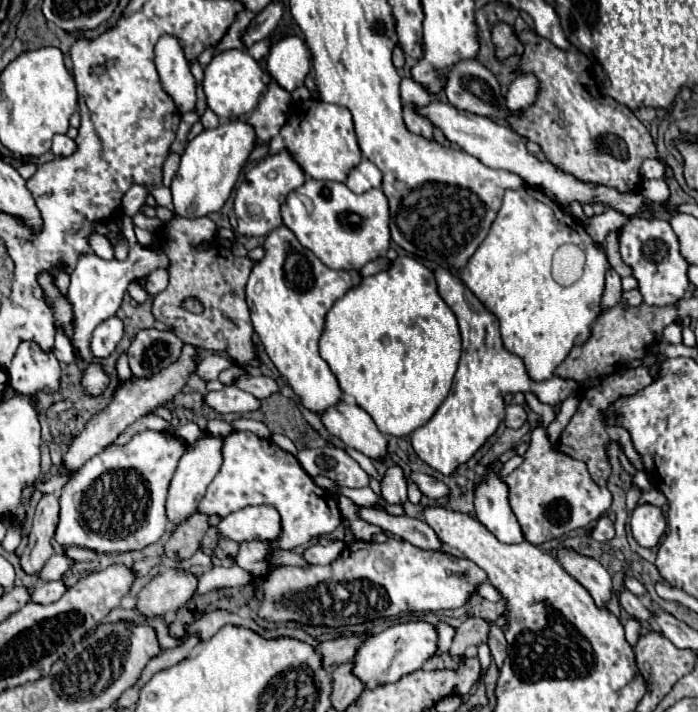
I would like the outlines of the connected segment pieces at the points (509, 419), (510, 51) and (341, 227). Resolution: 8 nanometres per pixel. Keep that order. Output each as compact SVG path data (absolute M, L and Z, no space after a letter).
M510 403L506 407L506 427L520 429L524 423L526 423L526 411L524 411L524 407Z
M494 23L492 43L494 43L494 49L496 49L498 61L504 61L512 55L522 55L522 51L524 51L522 43L518 41L518 37L514 33L514 27L508 25L508 23Z
M306 179L296 193L306 195L314 203L310 227L290 227L298 241L310 249L326 267L360 271L368 261L384 257L390 247L388 199L380 189L370 189L362 195L352 193L344 183Z

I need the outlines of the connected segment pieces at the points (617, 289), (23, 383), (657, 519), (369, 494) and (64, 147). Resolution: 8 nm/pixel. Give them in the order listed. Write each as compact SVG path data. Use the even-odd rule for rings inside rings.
M614 269L606 271L606 287L602 295L602 311L612 309L614 305L620 303L622 297L622 285L620 285L620 275Z
M22 341L8 369L10 387L22 393L54 393L60 383L60 365L52 351L42 351L34 341Z
M644 503L644 505L636 505L636 509L632 511L630 527L634 539L642 547L654 547L666 529L666 519L660 507Z
M339 487L338 495L344 495L351 499L356 505L370 505L370 507L382 507L386 513L390 515L402 515L404 509L402 505L390 505L384 497L380 497L378 493L374 493L370 487L362 487L361 489L352 489L347 487Z
M54 135L54 139L52 139L52 153L56 157L72 155L74 153L74 147L76 147L76 143L68 135Z

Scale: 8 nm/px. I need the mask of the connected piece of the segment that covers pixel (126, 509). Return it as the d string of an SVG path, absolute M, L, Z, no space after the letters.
M144 431L124 447L110 445L62 487L60 521L54 539L68 547L86 547L96 553L138 551L156 543L166 531L166 483L172 479L186 445L162 431Z

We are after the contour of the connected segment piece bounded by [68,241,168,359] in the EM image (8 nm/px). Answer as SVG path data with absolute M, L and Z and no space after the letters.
M130 241L130 255L126 261L106 261L100 259L94 253L86 253L78 259L72 275L70 275L70 287L68 287L68 297L74 305L74 347L80 351L78 359L90 359L90 335L102 319L108 319L114 315L122 303L122 297L126 293L126 287L132 279L150 275L158 267L168 267L168 257L160 249L148 249L142 247L138 241Z

